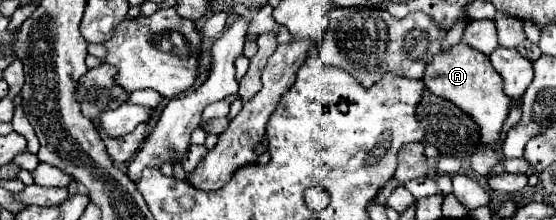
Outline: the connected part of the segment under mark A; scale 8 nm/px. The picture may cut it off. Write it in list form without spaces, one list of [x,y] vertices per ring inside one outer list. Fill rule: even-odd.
[[[458,43],[448,53],[438,53],[428,63],[422,81],[424,81],[426,89],[430,89],[438,97],[452,101],[456,107],[466,111],[466,115],[470,115],[478,123],[480,147],[490,147],[490,149],[478,149],[470,157],[470,161],[472,161],[472,169],[476,175],[490,177],[494,165],[498,163],[496,145],[498,145],[498,139],[502,133],[502,125],[508,119],[512,99],[506,97],[506,93],[502,91],[502,77],[494,71],[488,57],[474,51],[472,47],[468,47],[464,43]]]

